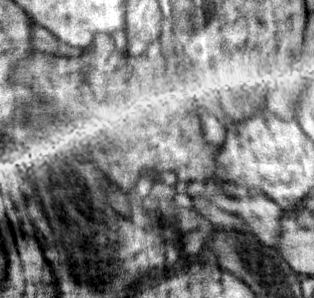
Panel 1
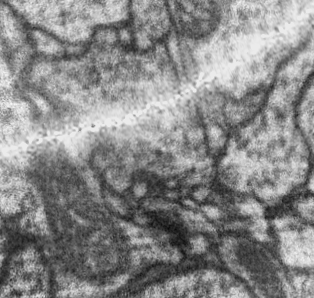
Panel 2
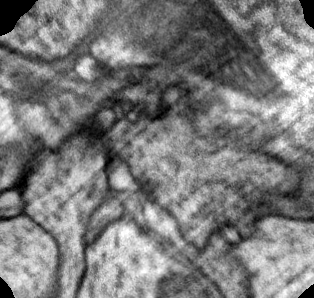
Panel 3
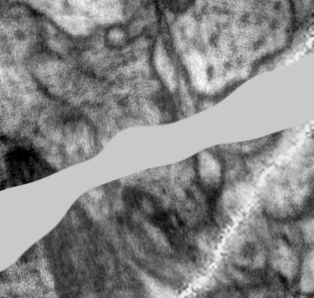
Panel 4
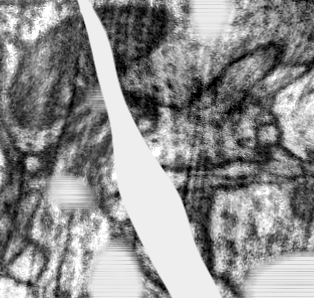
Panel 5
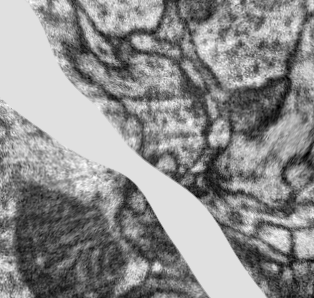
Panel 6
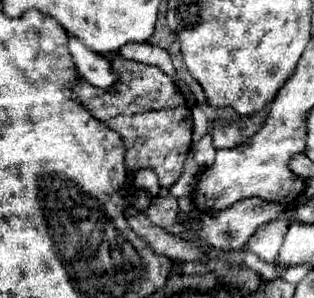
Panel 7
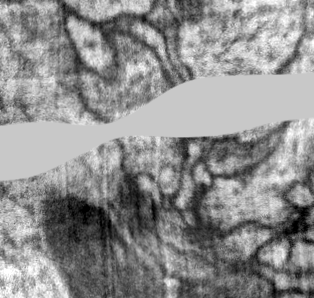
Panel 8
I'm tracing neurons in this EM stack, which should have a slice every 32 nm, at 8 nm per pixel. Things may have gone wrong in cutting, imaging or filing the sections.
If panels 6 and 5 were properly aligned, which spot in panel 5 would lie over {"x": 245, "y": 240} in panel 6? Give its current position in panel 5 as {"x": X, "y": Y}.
{"x": 24, "y": 222}

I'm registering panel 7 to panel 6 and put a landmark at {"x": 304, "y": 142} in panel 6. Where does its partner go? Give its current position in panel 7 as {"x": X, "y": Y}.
{"x": 296, "y": 150}

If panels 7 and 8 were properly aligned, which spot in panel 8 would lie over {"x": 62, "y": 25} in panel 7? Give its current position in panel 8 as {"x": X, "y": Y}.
{"x": 58, "y": 1}

